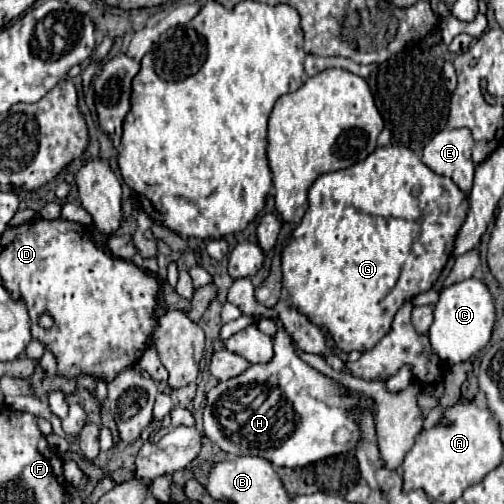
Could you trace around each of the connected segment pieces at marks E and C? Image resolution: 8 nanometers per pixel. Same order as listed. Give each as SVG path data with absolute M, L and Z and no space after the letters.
M466 128L442 130L424 146L422 162L436 174L452 178L460 190L468 194L474 178L474 164L470 158L472 144L472 134Z
M468 278L442 290L440 300L434 306L434 322L430 326L428 338L430 338L432 350L446 364L452 366L478 354L490 342L494 324L496 324L496 308L494 308L492 294L488 292L482 280Z

